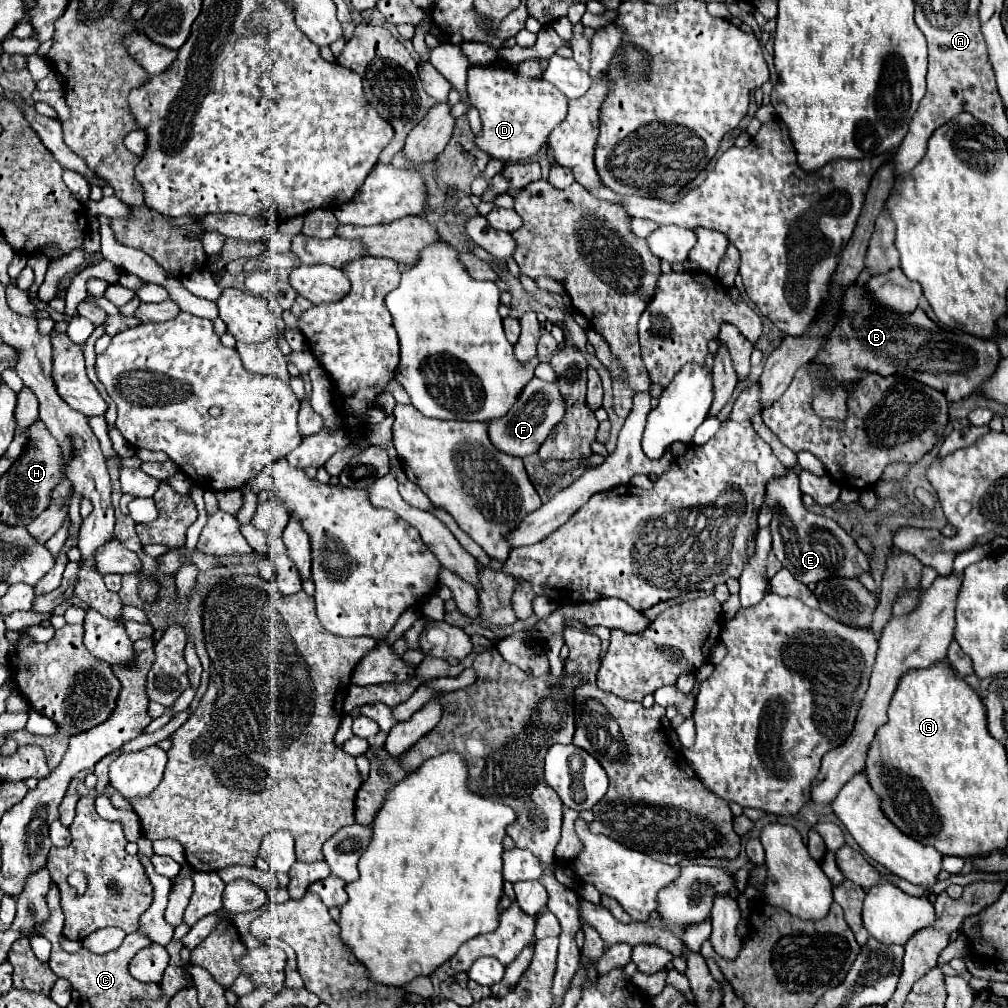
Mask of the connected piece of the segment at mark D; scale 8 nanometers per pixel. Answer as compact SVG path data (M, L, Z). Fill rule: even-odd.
M507 63L469 65L467 93L481 115L481 133L475 135L475 143L499 161L527 161L537 155L547 145L553 127L567 115L567 97L553 83L523 77Z

